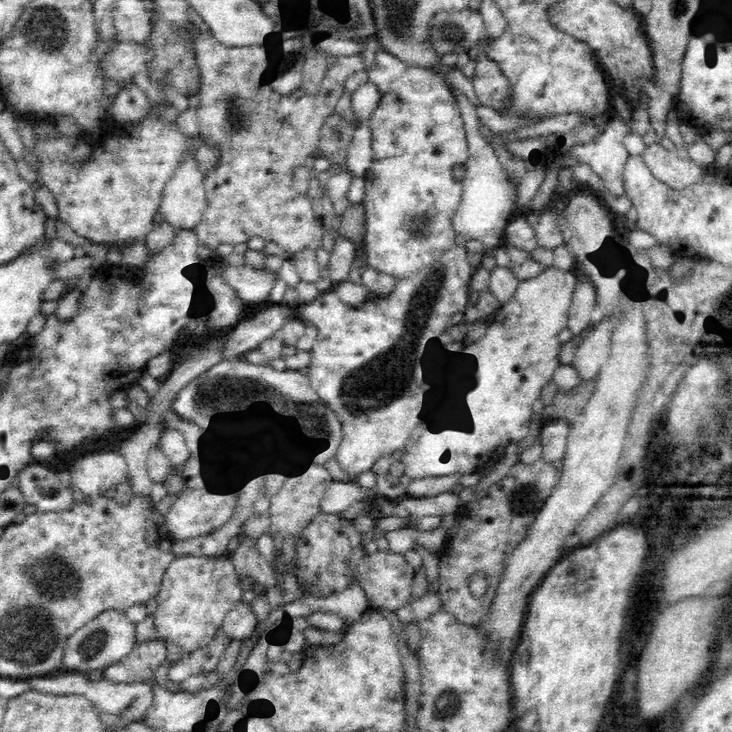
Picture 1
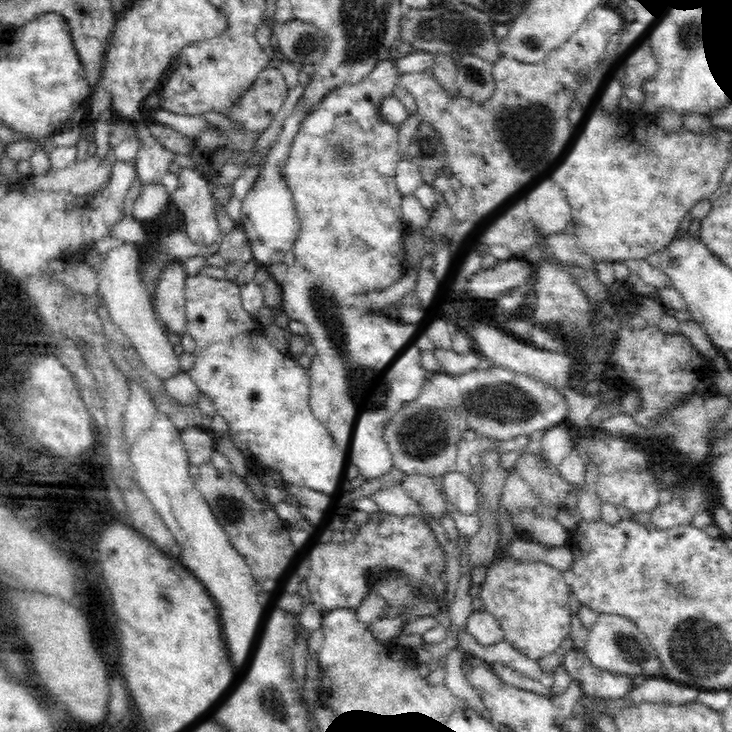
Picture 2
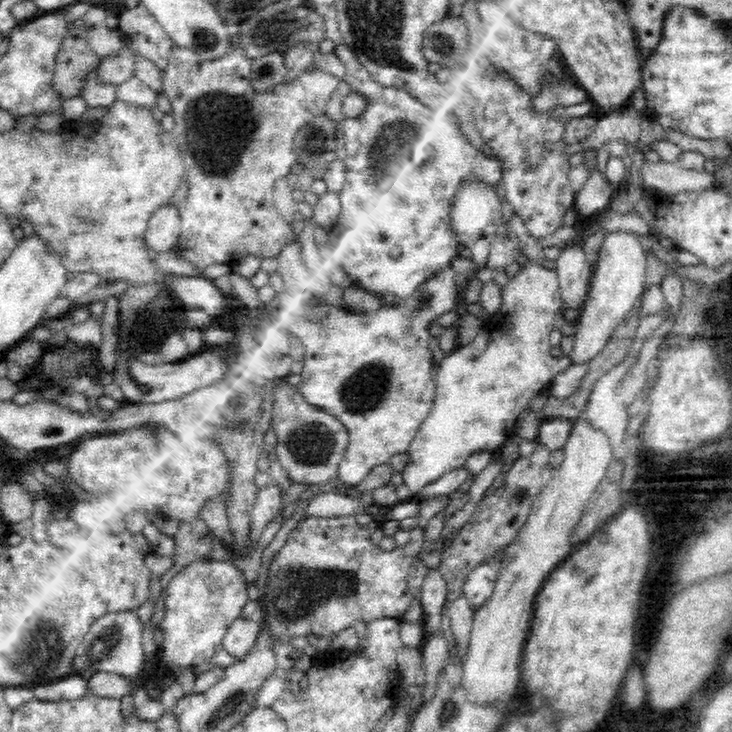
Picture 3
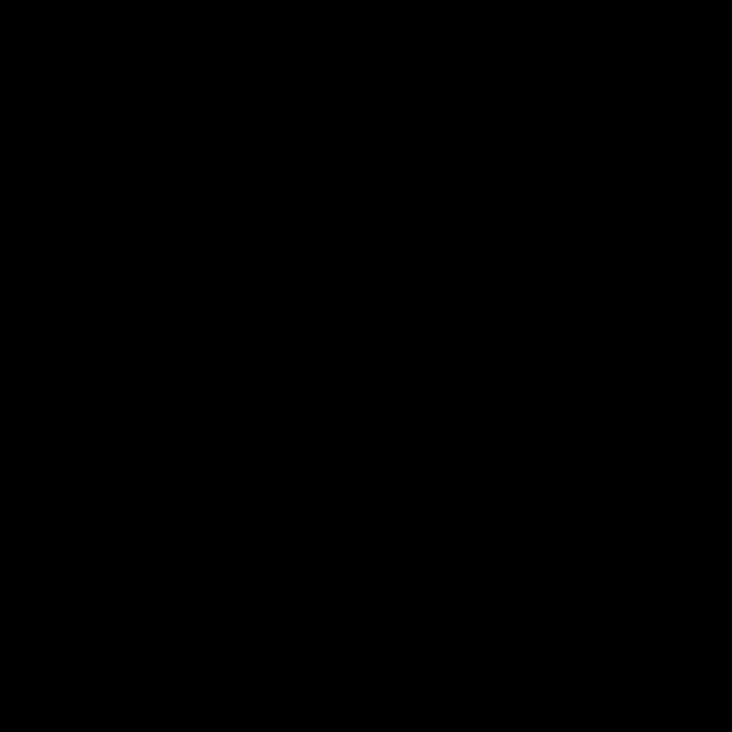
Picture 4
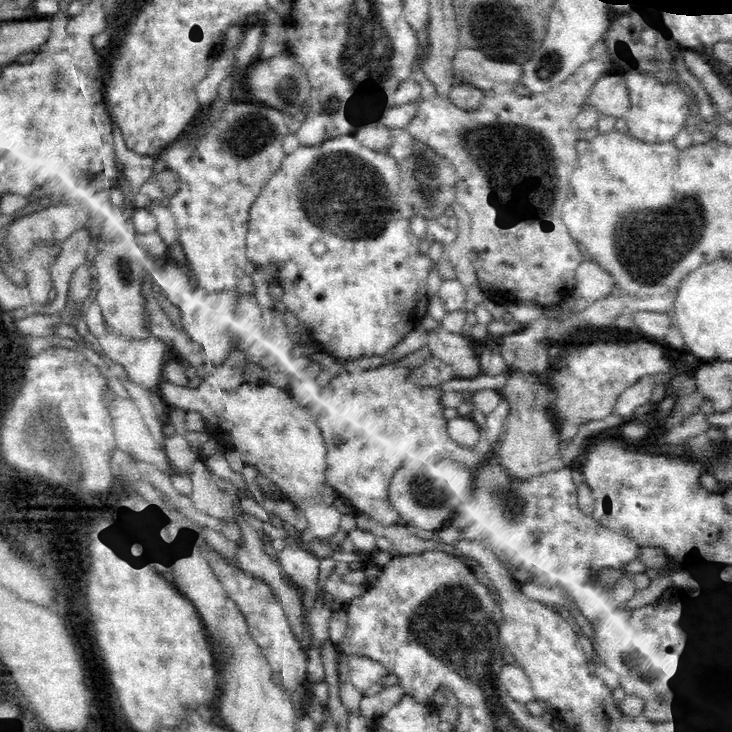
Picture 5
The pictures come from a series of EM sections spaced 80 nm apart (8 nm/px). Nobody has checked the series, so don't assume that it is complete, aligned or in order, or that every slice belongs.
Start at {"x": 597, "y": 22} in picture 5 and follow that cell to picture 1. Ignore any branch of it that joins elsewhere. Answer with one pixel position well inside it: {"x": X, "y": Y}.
{"x": 236, "y": 20}

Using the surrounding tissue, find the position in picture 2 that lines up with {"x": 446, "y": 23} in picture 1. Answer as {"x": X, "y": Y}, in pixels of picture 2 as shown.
{"x": 318, "y": 32}

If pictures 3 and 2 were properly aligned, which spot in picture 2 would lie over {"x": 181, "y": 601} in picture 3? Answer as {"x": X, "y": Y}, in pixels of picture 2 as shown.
{"x": 545, "y": 599}

